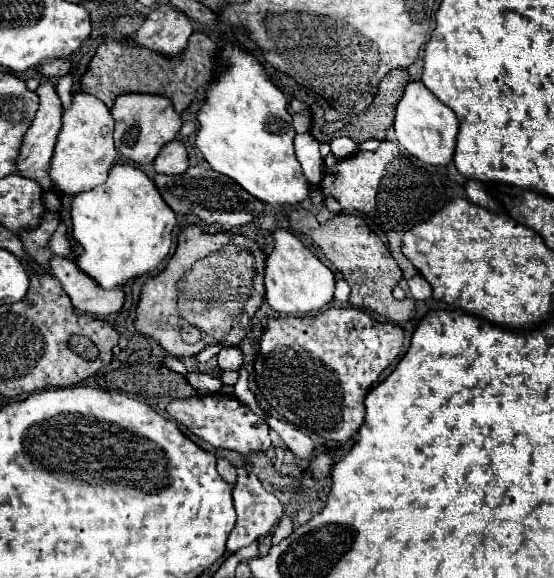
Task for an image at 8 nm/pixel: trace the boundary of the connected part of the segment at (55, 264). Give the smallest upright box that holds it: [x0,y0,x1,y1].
[49,255,123,317]

